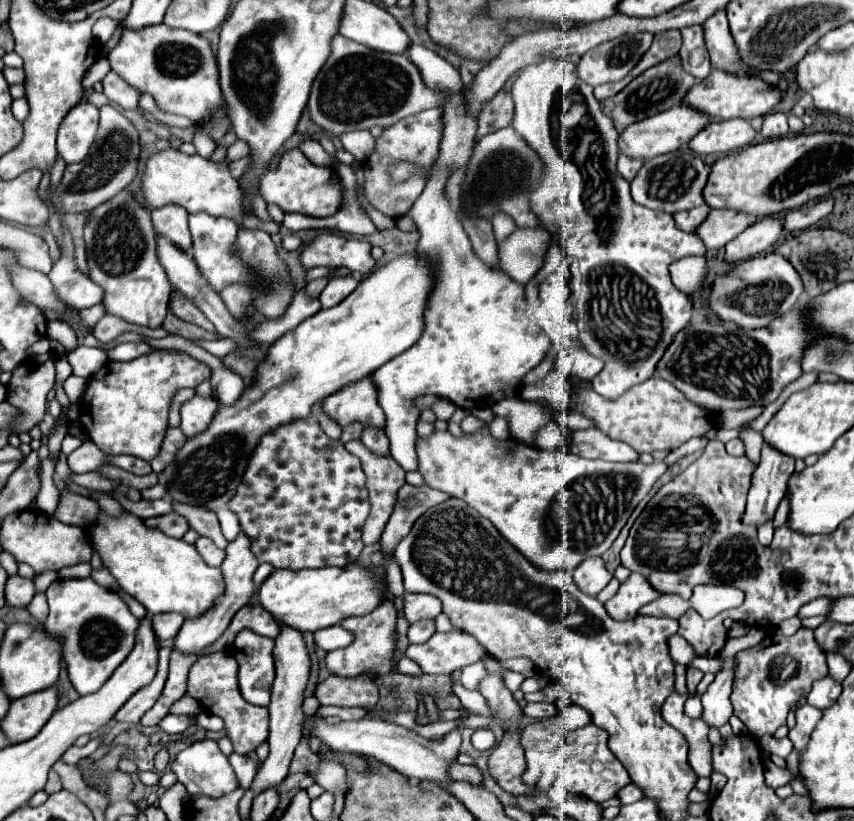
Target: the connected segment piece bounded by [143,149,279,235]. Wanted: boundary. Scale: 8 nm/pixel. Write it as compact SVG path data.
M165 149L149 157L145 177L143 177L143 189L147 197L147 207L165 207L169 203L185 207L187 213L207 213L213 217L227 217L233 219L241 227L249 229L261 229L269 235L279 231L279 225L275 221L261 221L255 213L247 211L243 205L243 191L237 179L233 179L229 171L229 161L211 161L201 155L185 155L177 149Z

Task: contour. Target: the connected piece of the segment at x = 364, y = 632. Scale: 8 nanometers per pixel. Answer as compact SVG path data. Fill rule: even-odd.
M383 601L375 611L363 615L363 617L349 617L341 623L341 627L349 629L355 633L355 641L349 647L335 649L327 653L327 667L339 675L339 677L357 677L365 673L367 669L375 669L377 675L385 675L393 667L393 651L395 651L395 621L397 621L397 611L391 601Z

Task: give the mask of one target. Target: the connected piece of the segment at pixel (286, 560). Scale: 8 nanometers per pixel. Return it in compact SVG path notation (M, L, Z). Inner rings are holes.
M293 421L261 437L249 459L243 481L237 487L235 497L229 501L229 509L237 513L243 531L251 539L251 551L259 563L271 563L275 569L319 569L333 565L345 567L363 551L361 527L369 515L369 499L361 461L351 455L341 441L329 439L317 421Z

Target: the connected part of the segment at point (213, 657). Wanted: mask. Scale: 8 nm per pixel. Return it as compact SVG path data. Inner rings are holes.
M227 653L203 655L197 659L197 663L189 671L187 693L195 697L205 711L225 721L225 733L233 743L233 751L239 755L249 755L269 737L269 713L265 707L255 707L241 697L237 671L239 671L239 665L233 655L227 655Z

